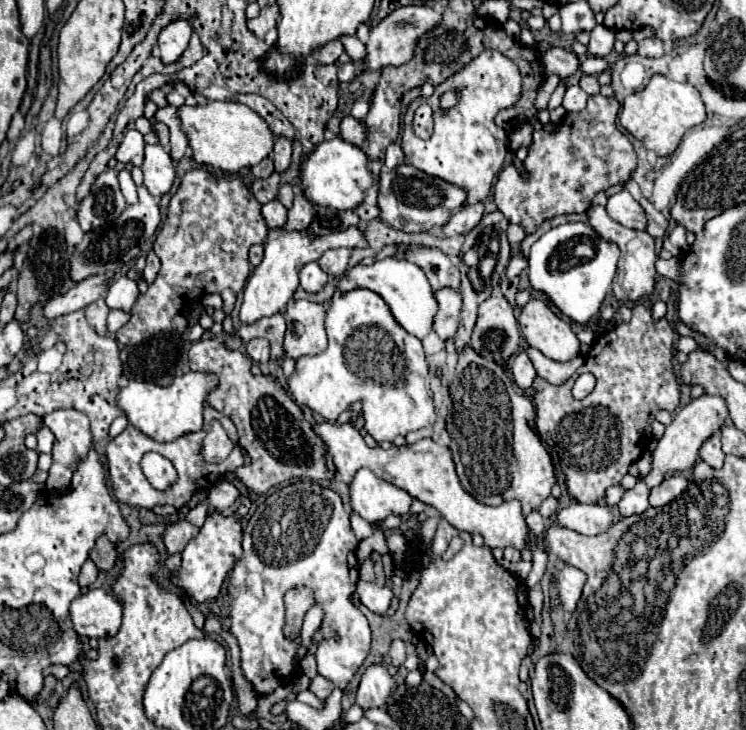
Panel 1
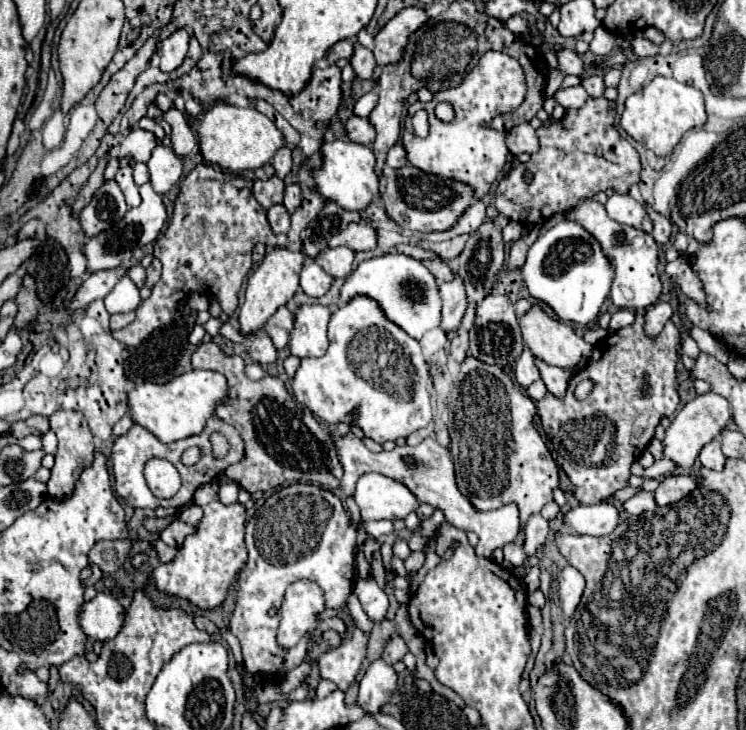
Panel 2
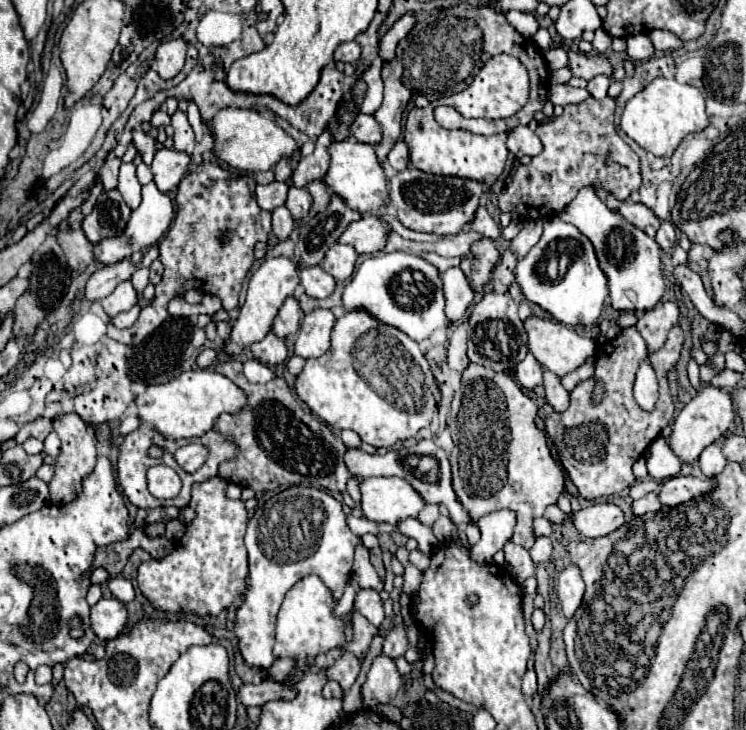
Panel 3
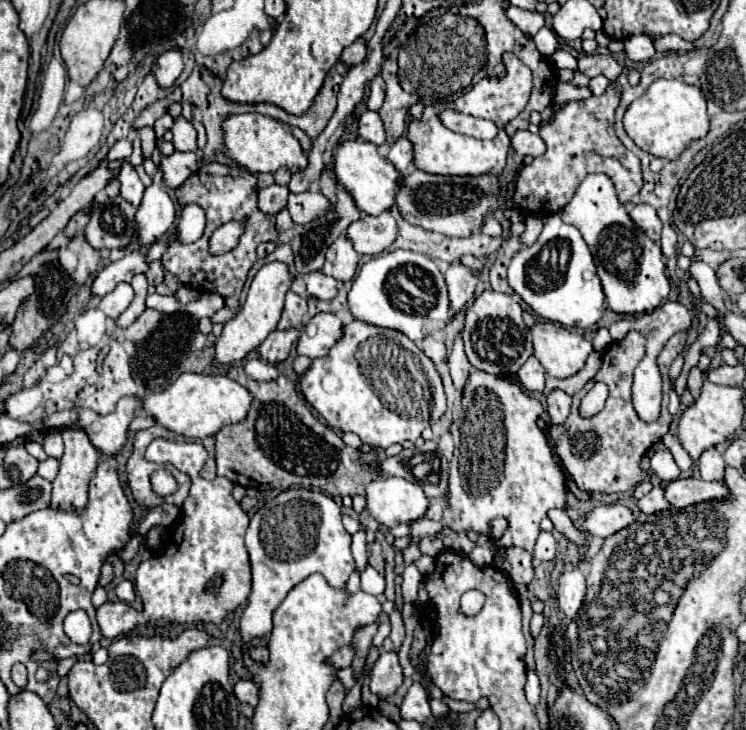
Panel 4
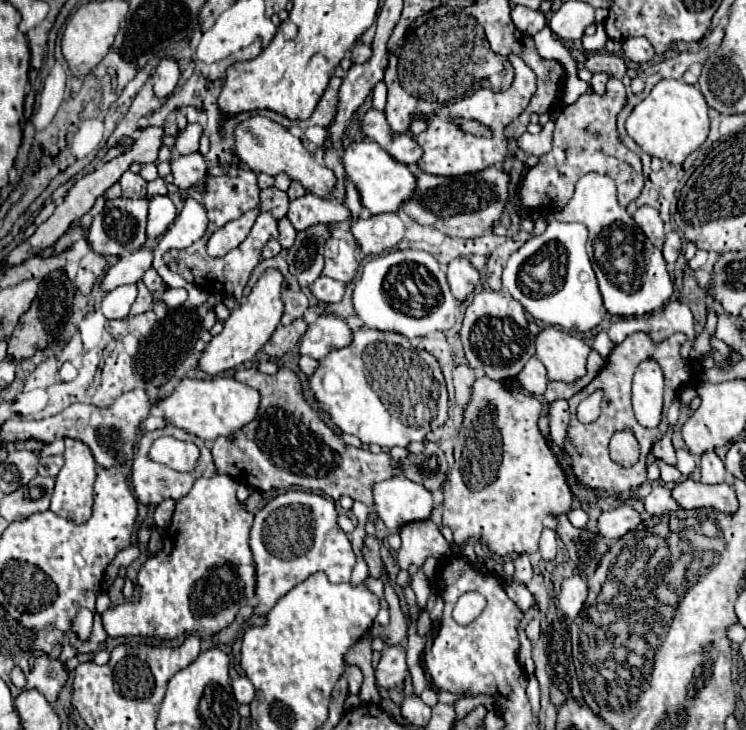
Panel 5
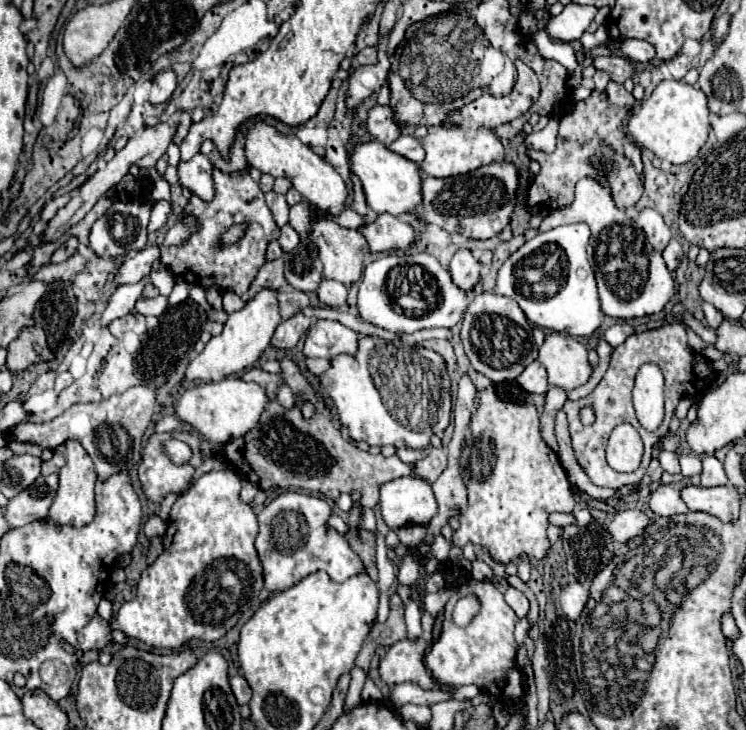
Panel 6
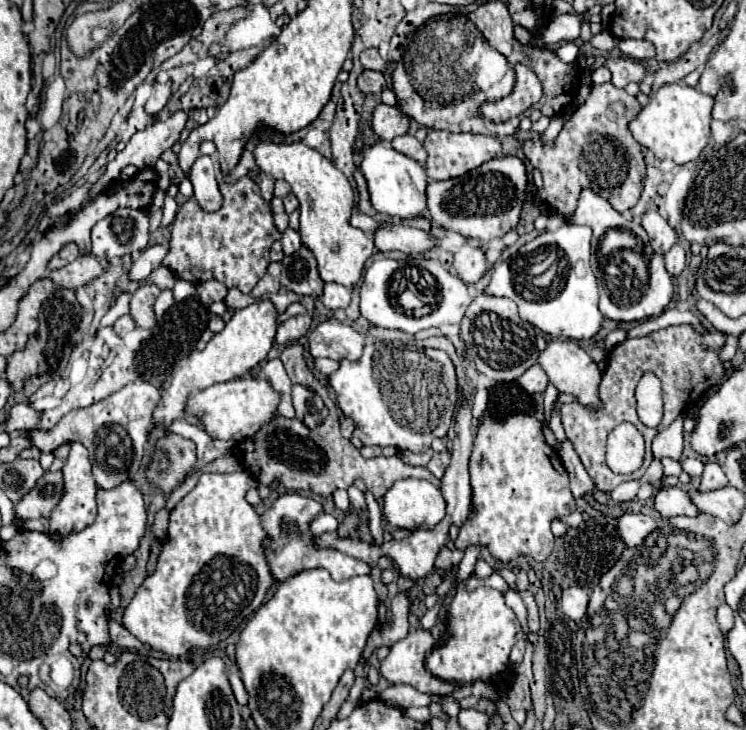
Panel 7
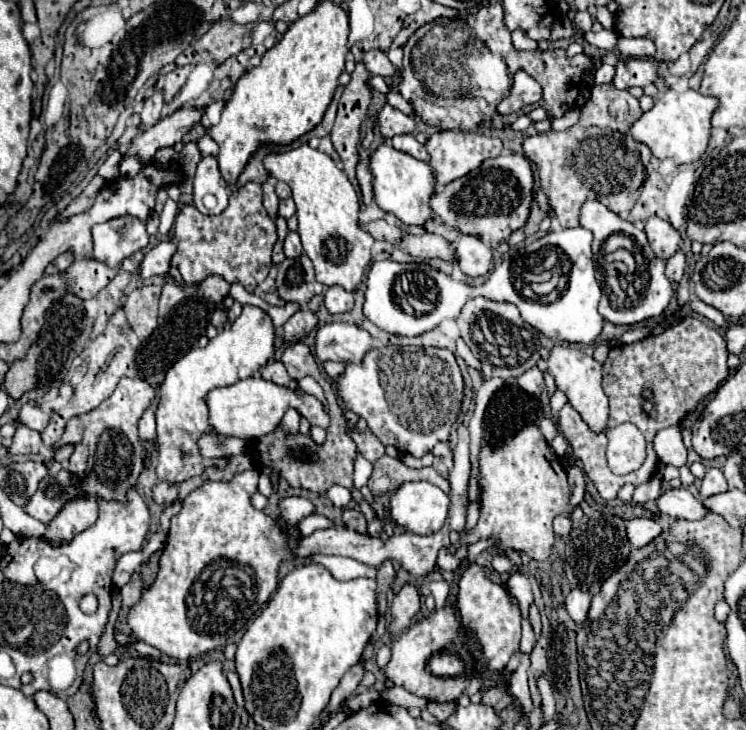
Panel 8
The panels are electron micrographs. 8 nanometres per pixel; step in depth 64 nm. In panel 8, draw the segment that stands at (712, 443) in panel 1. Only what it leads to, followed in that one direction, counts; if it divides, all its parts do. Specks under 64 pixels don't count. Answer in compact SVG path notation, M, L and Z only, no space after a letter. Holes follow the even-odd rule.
M708 468L706 476L702 478L702 486L700 486L702 498L718 494L718 492L726 492L726 488L728 488L728 484L726 484L722 470L720 468Z

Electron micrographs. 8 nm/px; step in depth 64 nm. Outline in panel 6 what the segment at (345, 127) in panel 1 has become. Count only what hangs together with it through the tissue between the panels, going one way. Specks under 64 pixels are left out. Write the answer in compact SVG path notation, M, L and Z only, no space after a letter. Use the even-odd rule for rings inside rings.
M374 106L368 112L366 128L372 134L372 138L382 142L384 146L390 146L402 132L402 128L398 124L394 124L392 112L390 112L388 106Z

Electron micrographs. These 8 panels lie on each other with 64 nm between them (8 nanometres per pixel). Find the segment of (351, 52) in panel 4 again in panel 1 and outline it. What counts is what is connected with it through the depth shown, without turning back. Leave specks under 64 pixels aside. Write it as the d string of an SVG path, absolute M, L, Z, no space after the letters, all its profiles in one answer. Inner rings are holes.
M332 40L332 42L312 50L310 56L316 58L320 64L334 64L342 52L344 52L344 46L340 44L340 40Z

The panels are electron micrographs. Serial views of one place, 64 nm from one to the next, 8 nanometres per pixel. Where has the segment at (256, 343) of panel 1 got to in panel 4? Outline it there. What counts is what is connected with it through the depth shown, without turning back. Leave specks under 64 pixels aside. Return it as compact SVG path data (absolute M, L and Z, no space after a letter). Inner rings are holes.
M290 328L290 330L284 330L284 332L282 330L274 330L274 332L268 334L268 338L256 350L258 350L258 354L264 360L268 360L272 364L282 362L282 360L288 358L290 348L292 348L294 340L298 338L298 332L300 330L296 330L296 328Z

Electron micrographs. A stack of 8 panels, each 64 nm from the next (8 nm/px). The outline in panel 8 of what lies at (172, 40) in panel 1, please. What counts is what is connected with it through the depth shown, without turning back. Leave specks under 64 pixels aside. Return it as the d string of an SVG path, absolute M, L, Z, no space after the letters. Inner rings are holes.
M154 90L154 94L148 100L144 100L144 106L140 110L142 124L144 126L154 126L162 116L162 108L164 108L164 92Z

